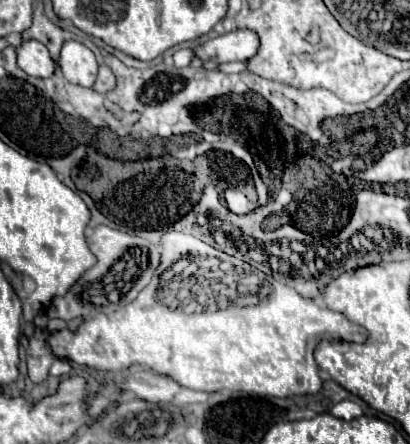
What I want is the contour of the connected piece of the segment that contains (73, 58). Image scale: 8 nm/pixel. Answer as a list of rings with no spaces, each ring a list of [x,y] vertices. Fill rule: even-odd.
[[[65,41],[59,53],[59,67],[67,81],[81,87],[91,87],[99,65],[93,51],[87,49],[83,43]]]

